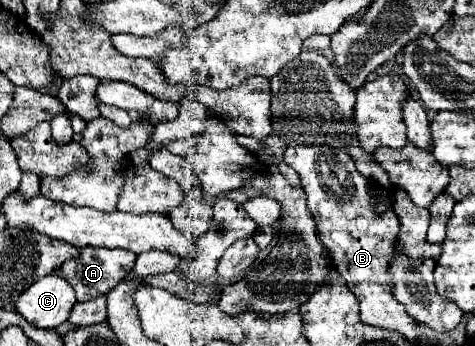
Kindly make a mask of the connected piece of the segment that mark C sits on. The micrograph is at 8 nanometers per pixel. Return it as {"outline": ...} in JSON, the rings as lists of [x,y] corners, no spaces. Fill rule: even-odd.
{"outline":[[[57,274],[43,276],[41,280],[33,282],[17,300],[17,312],[33,326],[37,328],[57,328],[69,320],[69,312],[73,310],[73,304],[77,304],[75,292],[71,284]]]}

